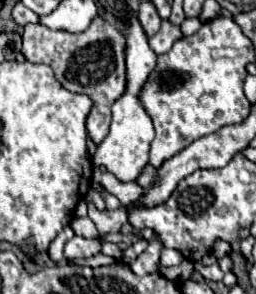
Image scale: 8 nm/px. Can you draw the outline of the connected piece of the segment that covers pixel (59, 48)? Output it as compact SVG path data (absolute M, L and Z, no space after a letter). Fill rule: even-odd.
M97 16L91 26L81 34L69 34L63 30L49 30L41 24L27 24L23 30L23 56L31 64L47 64L53 68L57 82L75 94L87 94L93 100L93 108L87 116L87 136L93 142L101 142L107 136L111 122L111 106L125 90L125 38L107 20Z

